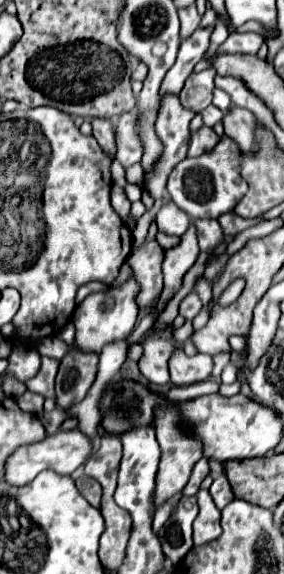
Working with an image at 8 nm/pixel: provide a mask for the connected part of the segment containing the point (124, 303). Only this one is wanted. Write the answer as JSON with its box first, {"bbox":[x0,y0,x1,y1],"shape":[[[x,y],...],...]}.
{"bbox":[38,278,138,358],"shape":[[[130,278],[126,284],[122,284],[120,288],[110,288],[106,292],[96,292],[90,294],[84,302],[78,304],[72,322],[76,326],[76,338],[74,344],[66,344],[60,338],[44,338],[38,342],[38,352],[42,356],[50,356],[52,358],[52,350],[56,352],[56,358],[64,358],[68,352],[72,350],[80,350],[80,352],[90,352],[90,354],[100,354],[102,348],[106,344],[118,342],[118,340],[126,340],[136,322],[138,322],[138,306],[136,306],[136,292],[138,292],[138,284],[134,278]]]}

